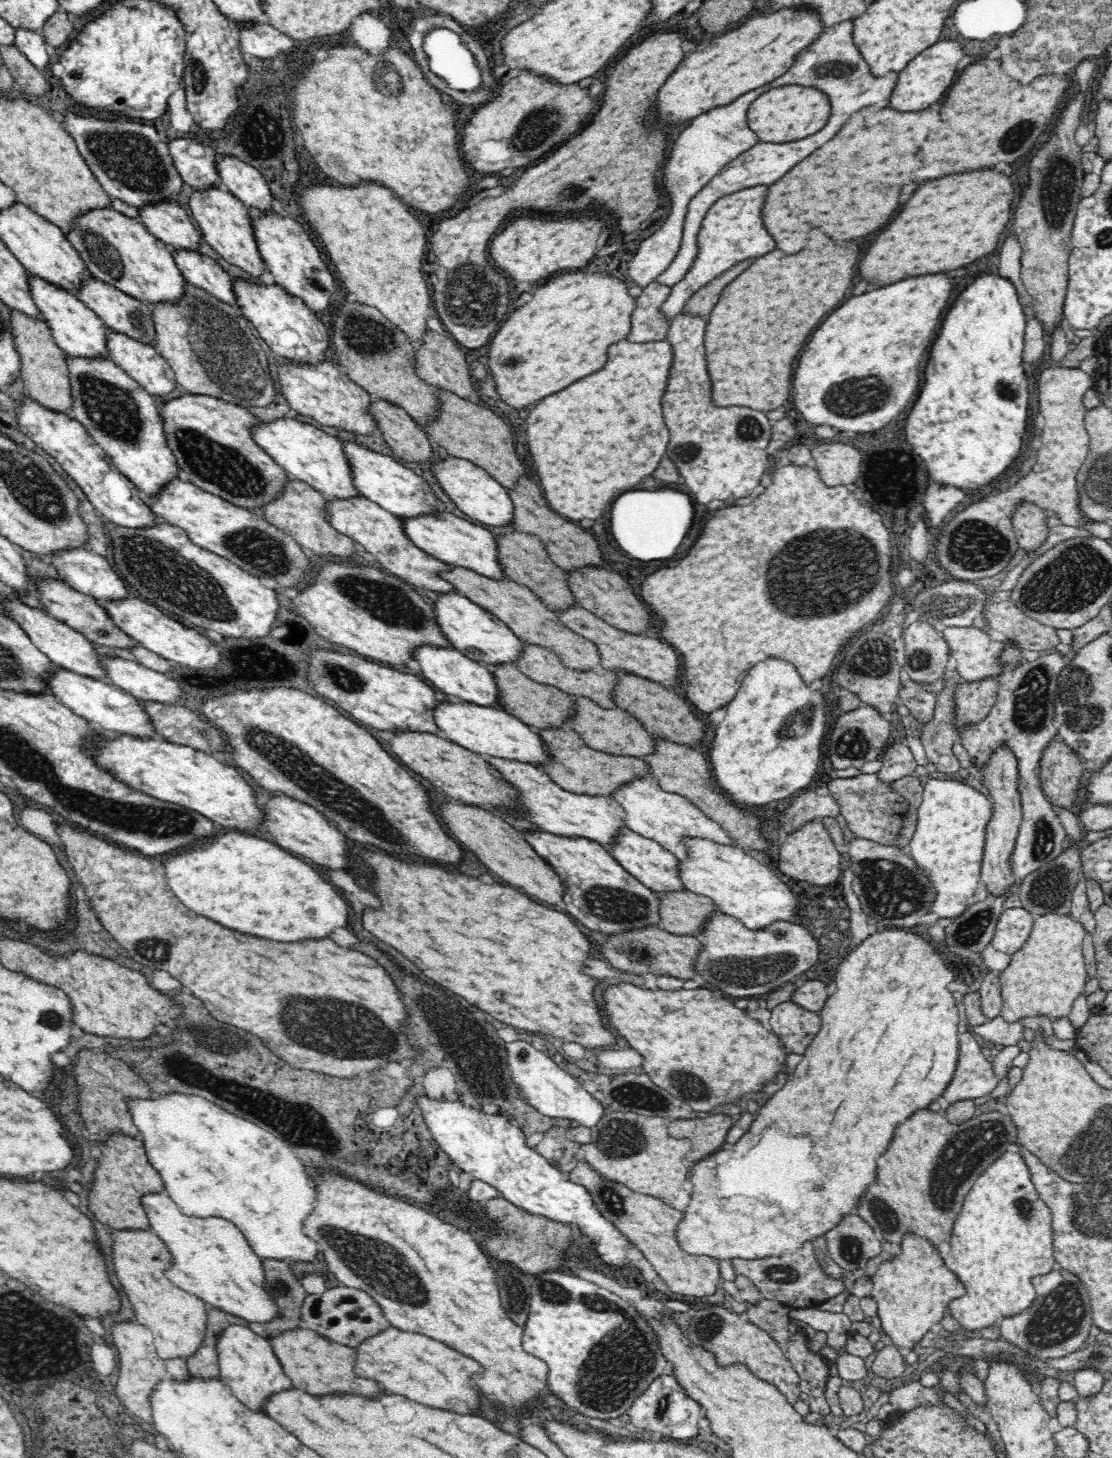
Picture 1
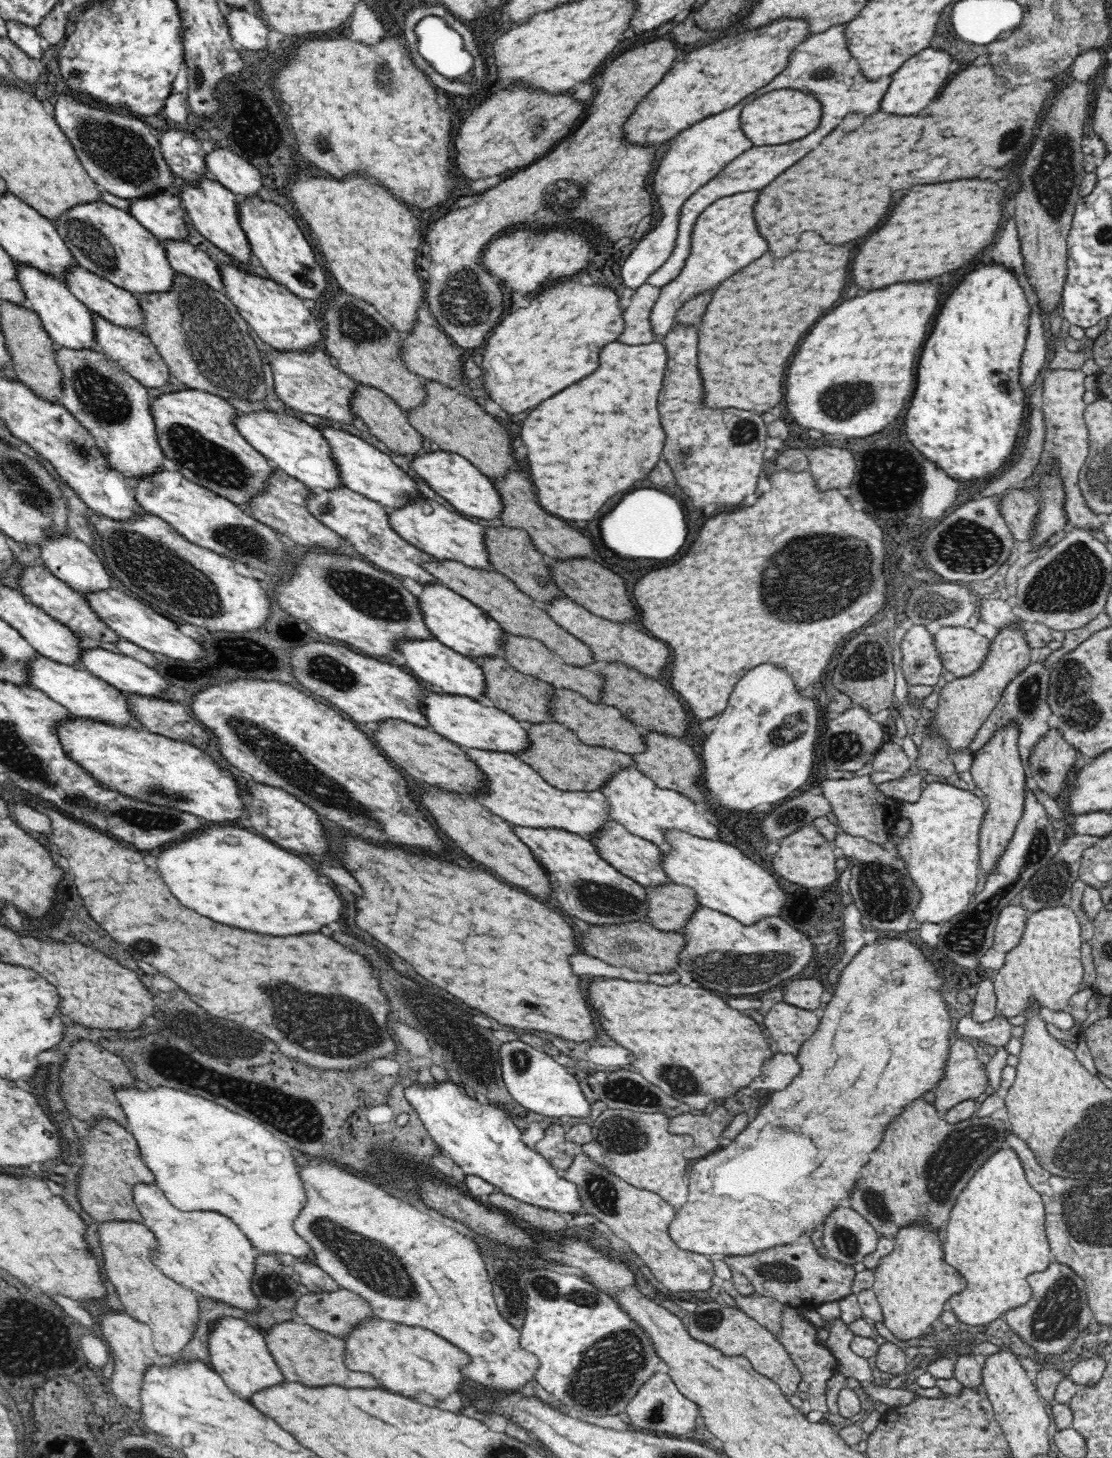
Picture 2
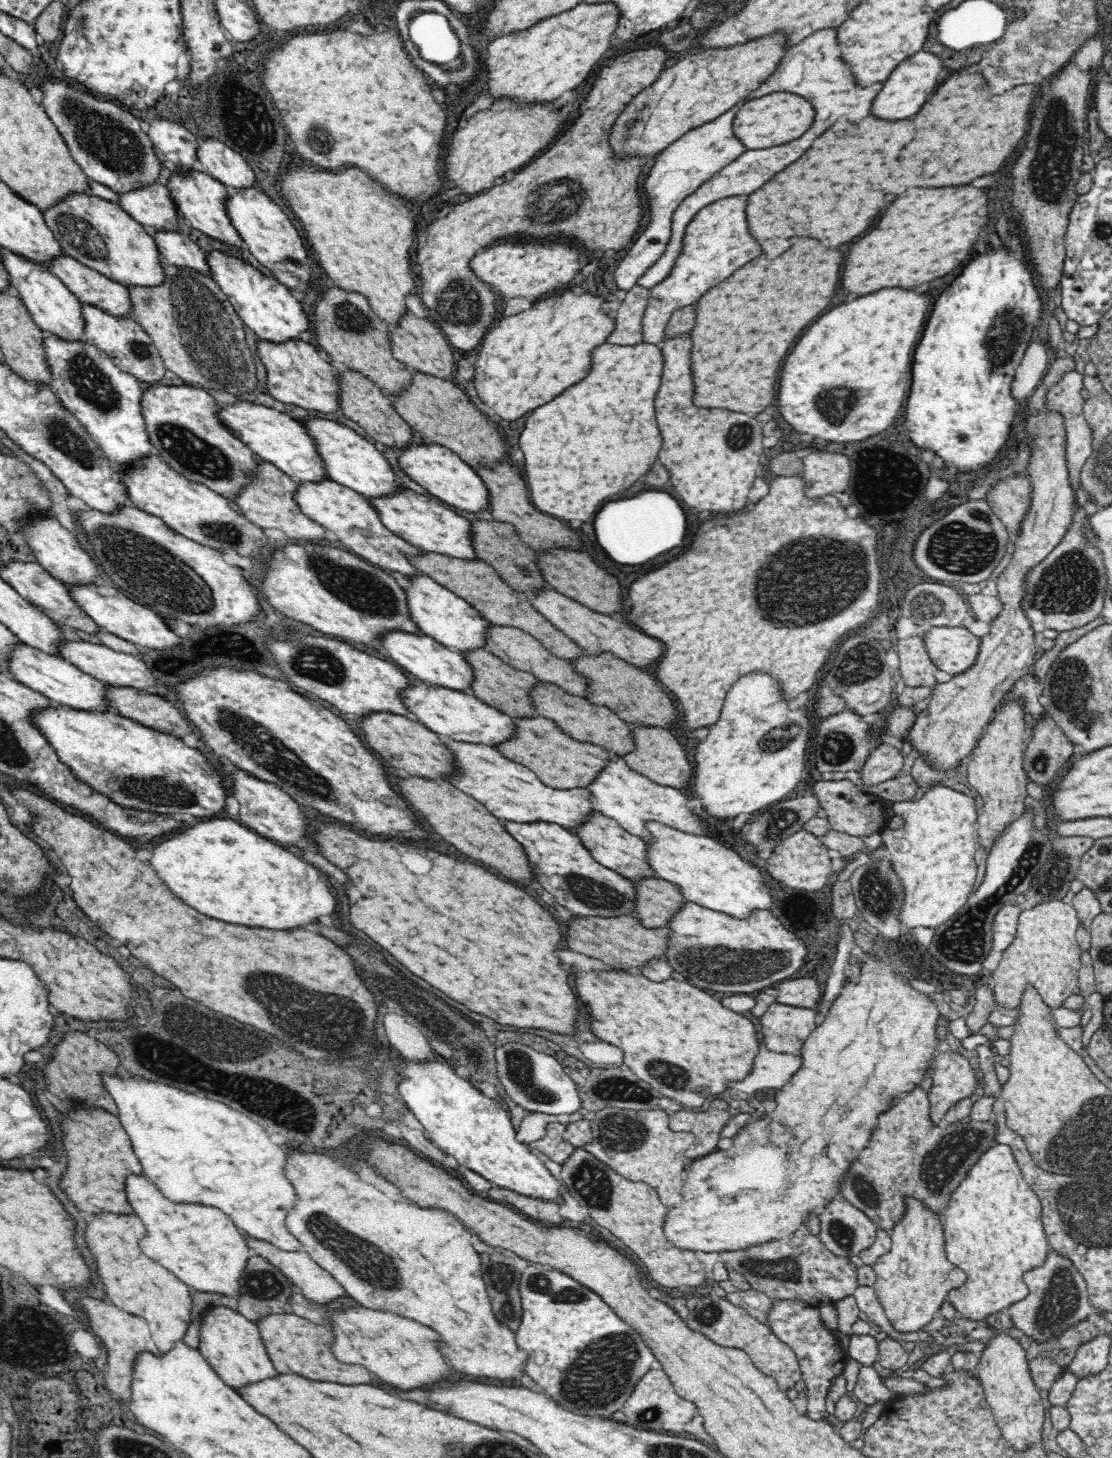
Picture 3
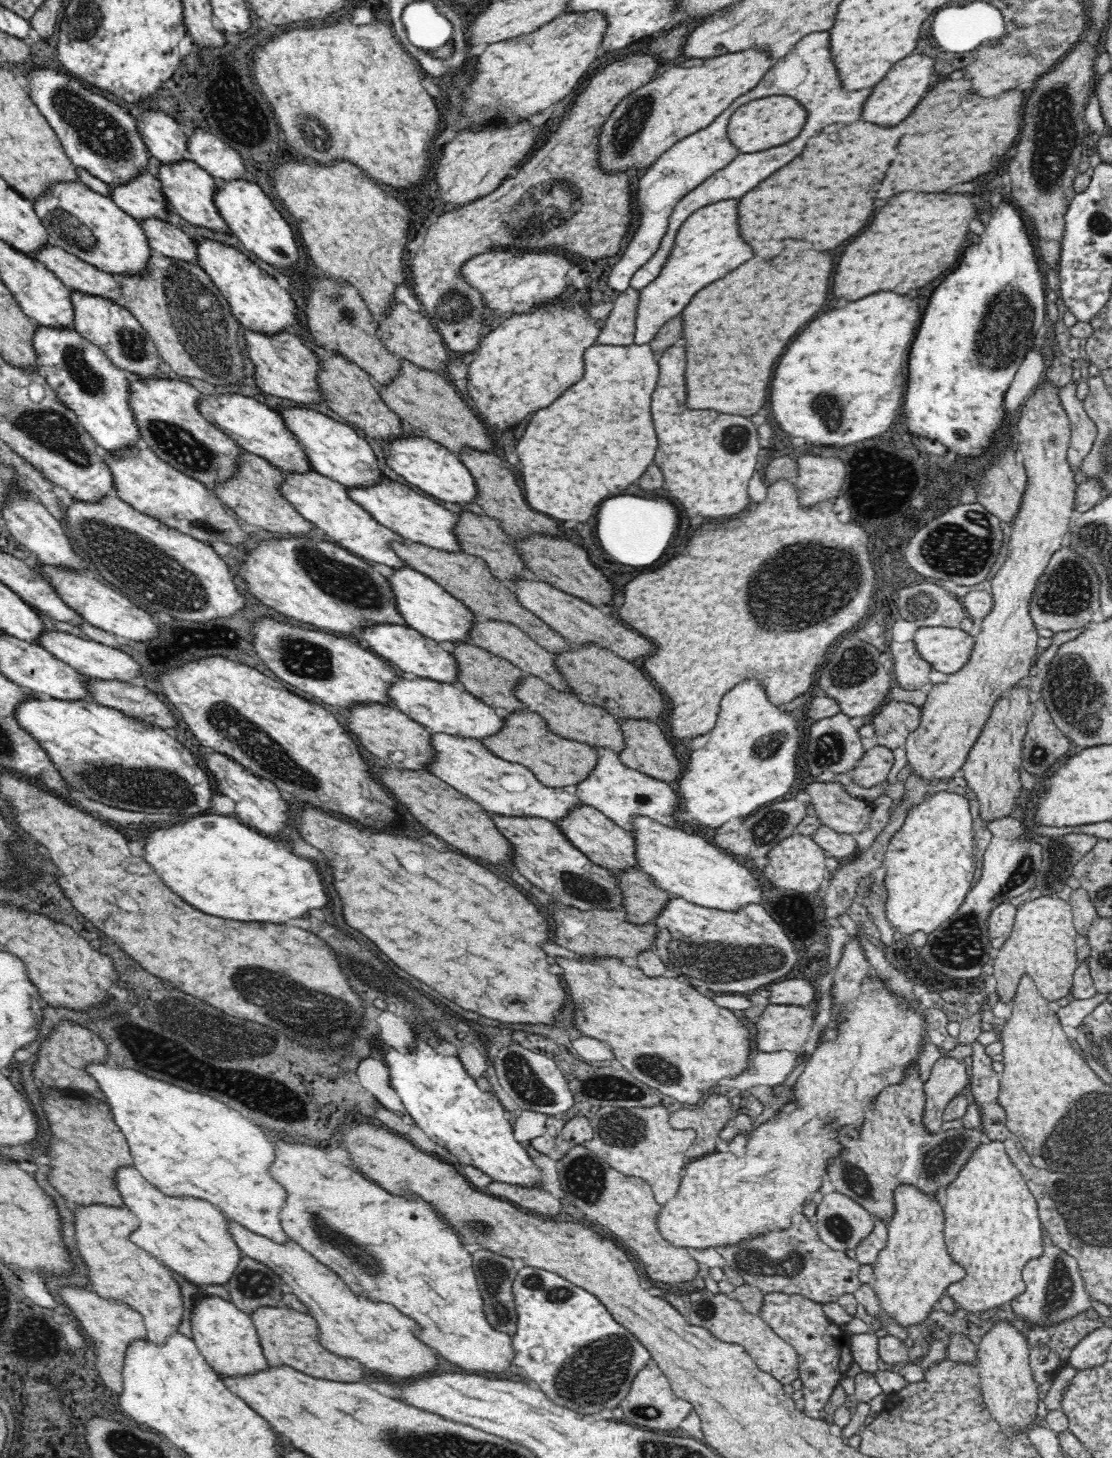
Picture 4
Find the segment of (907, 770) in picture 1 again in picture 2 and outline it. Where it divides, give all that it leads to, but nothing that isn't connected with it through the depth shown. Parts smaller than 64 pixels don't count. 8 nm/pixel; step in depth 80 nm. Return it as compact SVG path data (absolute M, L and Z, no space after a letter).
M886 742L874 759L870 760L871 771L868 775L873 784L880 785L907 775L912 760L906 756L902 747L896 743Z

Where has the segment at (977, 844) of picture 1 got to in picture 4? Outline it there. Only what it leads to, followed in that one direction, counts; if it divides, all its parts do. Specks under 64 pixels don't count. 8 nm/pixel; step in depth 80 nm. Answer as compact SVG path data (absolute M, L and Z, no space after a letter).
M947 791L935 793L934 796L928 799L928 802L923 802L922 804L917 804L912 807L907 814L905 823L902 828L894 834L890 839L887 846L887 852L884 860L882 860L882 865L886 868L886 873L884 877L884 886L887 891L887 897L884 902L884 913L886 913L886 919L888 923L892 925L892 929L896 931L898 937L906 936L909 937L913 932L922 930L922 932L929 934L933 930L938 929L942 923L947 921L953 914L960 908L963 903L966 894L970 888L972 888L972 880L974 880L974 872L976 872L976 867L974 866L974 832L972 831L972 814L970 813L970 806L968 805L968 800L961 795Z

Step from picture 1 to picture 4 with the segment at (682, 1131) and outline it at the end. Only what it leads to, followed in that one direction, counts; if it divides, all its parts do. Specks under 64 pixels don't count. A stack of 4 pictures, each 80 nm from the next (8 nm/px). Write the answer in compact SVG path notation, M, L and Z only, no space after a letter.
M712 1093L700 1104L675 1110L669 1117L674 1128L693 1128L696 1131L694 1142L685 1152L693 1160L715 1151L720 1131L733 1116L730 1099L723 1094Z

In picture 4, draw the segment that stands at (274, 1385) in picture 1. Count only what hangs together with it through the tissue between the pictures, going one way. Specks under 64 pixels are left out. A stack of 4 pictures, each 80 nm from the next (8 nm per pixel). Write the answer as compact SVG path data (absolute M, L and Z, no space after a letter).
M214 1295L198 1297L190 1310L190 1331L197 1349L219 1374L240 1376L268 1368L251 1316L242 1312L231 1300Z

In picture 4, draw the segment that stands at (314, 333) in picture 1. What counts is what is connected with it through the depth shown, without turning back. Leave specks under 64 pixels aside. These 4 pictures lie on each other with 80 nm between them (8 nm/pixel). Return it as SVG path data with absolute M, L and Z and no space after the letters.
M198 237L193 240L193 244L198 247L197 265L210 276L214 286L226 298L232 314L245 328L274 334L298 322L298 317L294 314L296 304L292 296L278 284L275 278L252 262L249 256L243 254L238 248L206 237Z

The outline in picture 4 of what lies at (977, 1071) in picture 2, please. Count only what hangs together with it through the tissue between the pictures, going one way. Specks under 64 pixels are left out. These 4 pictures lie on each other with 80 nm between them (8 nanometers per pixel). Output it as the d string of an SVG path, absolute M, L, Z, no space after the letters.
M941 1056L934 1063L928 1074L928 1080L923 1082L926 1102L924 1102L924 1112L922 1112L922 1125L926 1131L941 1132L939 1126L944 1108L968 1084L968 1072L962 1060Z

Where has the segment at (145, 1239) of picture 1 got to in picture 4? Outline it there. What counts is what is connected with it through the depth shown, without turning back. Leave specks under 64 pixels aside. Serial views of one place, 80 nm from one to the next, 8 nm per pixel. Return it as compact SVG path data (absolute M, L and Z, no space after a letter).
M74 1204L72 1214L76 1253L79 1253L86 1266L87 1288L98 1296L115 1298L137 1310L142 1315L147 1339L156 1345L162 1345L178 1330L184 1306L172 1271L129 1239L130 1234L138 1229L138 1217L124 1205Z

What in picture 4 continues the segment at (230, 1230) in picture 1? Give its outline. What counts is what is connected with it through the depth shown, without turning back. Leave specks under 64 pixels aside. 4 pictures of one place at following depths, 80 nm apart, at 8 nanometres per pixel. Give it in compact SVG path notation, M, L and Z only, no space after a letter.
M132 1166L116 1168L114 1182L123 1205L139 1220L138 1229L129 1236L134 1244L194 1284L226 1285L243 1256L228 1233L227 1220L220 1209L194 1196L167 1196Z

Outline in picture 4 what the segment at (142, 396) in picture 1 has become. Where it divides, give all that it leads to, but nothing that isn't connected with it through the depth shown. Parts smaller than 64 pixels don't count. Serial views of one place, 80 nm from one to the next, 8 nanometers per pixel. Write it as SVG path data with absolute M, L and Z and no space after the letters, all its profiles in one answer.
M35 324L32 336L32 347L36 351L36 369L38 373L46 379L58 398L70 410L76 413L79 423L92 435L101 451L114 452L122 450L126 446L134 446L141 442L138 427L134 423L134 413L128 403L128 388L130 388L131 375L116 367L113 362L95 344L86 340L79 332L73 328L63 326L46 326Z

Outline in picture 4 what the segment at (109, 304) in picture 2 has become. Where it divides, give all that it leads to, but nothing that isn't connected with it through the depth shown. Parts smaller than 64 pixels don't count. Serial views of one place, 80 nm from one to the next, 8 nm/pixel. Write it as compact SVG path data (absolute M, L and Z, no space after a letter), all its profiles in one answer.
M48 242L30 256L42 262L68 288L102 296L114 303L123 301L116 276L95 268L57 245Z

